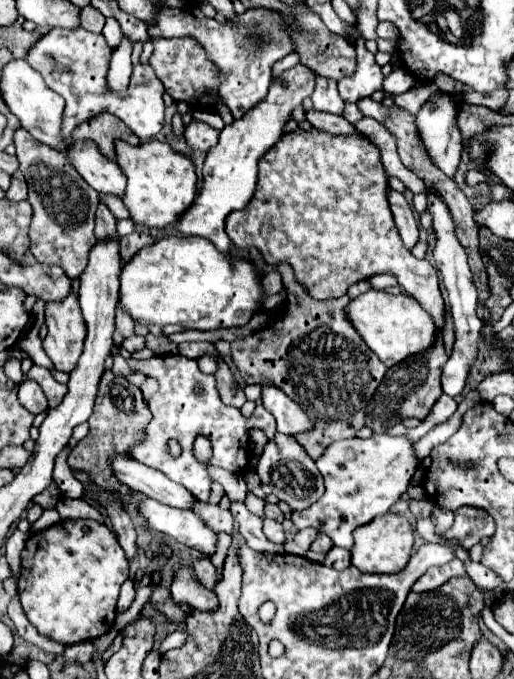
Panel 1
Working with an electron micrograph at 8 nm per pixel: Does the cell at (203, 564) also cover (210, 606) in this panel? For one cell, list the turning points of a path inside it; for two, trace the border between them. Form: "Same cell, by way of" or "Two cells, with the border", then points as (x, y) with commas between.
Two cells, with the border (191, 566), (191, 569), (194, 571), (195, 577), (206, 588), (209, 588), (210, 590), (214, 591)

